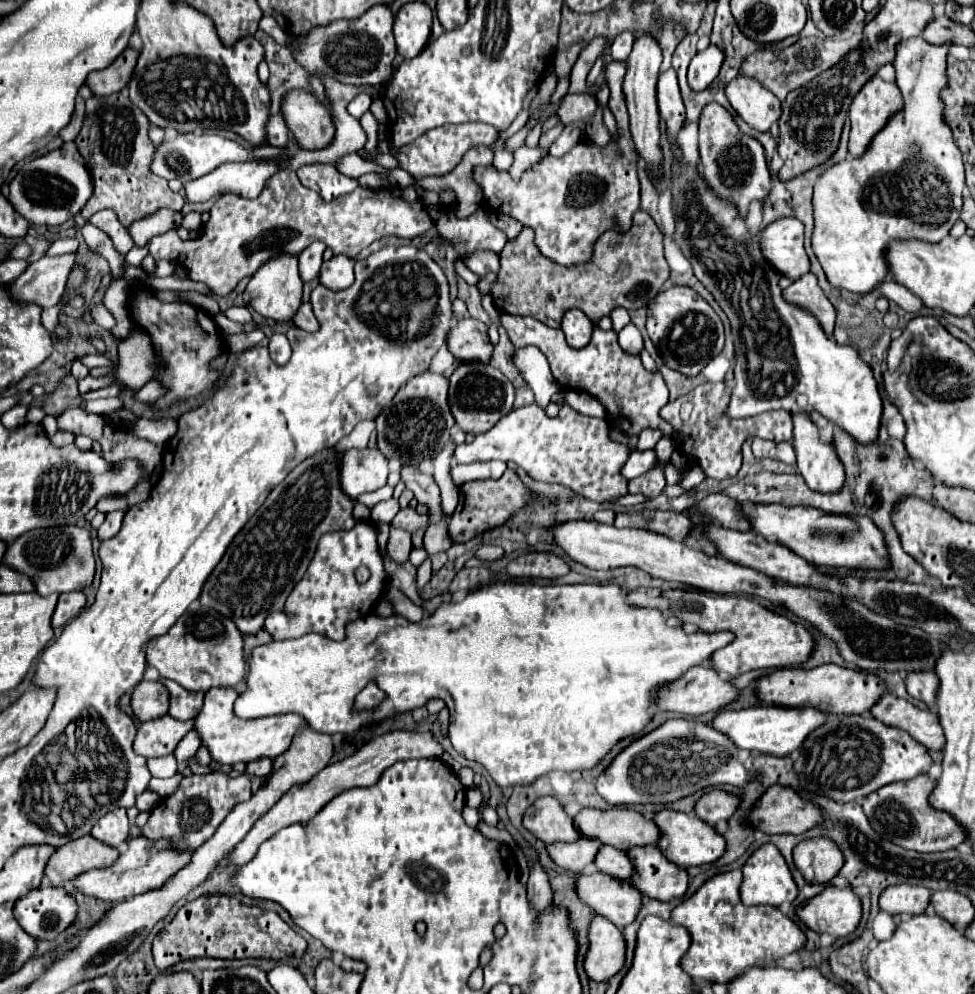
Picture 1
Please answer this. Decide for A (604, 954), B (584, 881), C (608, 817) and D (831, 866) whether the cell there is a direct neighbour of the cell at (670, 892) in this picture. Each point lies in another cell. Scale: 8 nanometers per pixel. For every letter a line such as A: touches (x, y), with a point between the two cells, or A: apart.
A: apart
B: touches (637, 888)
C: touches (641, 845)
D: apart

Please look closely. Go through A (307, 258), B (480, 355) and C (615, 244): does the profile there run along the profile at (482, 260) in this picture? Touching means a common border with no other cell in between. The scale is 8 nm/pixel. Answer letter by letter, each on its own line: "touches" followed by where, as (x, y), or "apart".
A: apart
B: apart
C: touches (499, 263)

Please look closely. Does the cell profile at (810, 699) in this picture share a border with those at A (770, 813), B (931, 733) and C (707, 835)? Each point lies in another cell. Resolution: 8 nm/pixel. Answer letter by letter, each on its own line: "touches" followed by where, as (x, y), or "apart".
A: apart
B: touches (877, 700)
C: apart

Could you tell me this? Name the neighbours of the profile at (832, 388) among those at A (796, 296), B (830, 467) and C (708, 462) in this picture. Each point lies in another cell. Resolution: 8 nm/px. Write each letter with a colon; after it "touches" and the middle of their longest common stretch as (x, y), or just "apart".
A: touches (807, 311)
B: touches (801, 411)
C: touches (752, 415)

